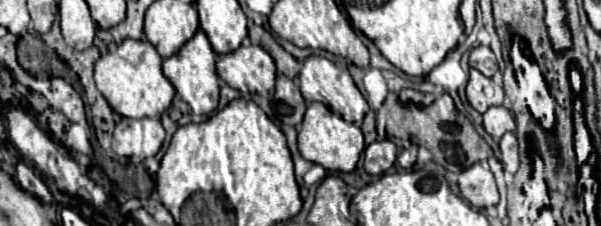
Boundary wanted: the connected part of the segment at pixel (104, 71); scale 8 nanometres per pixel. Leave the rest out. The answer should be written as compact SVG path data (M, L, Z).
M124 39L116 51L102 55L94 65L94 79L98 91L110 103L110 107L118 115L132 119L154 117L158 113L164 113L176 95L172 83L162 73L162 57L158 55L152 43L142 39Z

